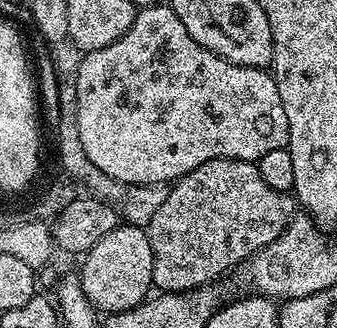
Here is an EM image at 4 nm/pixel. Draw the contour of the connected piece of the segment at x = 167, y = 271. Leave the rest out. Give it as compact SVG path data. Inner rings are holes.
M214 159L213 161L205 161L205 165L197 165L197 169L193 169L188 175L183 175L175 180L173 186L168 190L165 201L161 201L161 209L157 209L157 213L153 213L151 220L145 224L149 245L153 249L152 284L156 288L159 287L158 290L163 293L186 293L194 287L205 287L214 284L218 280L215 279L218 275L225 274L230 267L235 269L246 264L252 255L255 255L261 249L265 249L265 245L277 241L277 237L281 237L281 233L291 224L296 211L296 200L286 191L269 189L269 185L265 185L265 177L261 177L259 168L255 163L246 163L240 159Z

